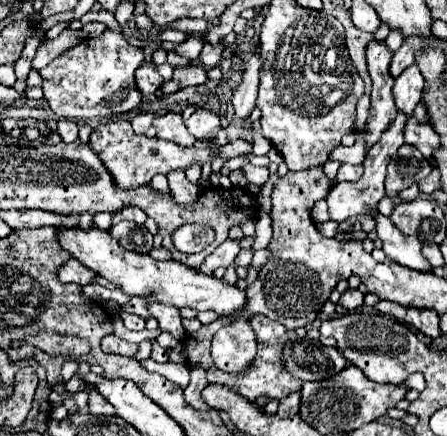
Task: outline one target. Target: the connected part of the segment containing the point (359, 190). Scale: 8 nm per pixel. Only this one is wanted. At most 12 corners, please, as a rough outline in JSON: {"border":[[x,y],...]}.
{"border":[[406,113],[372,145],[364,175],[326,195],[332,221],[370,213],[386,195],[386,165],[402,145]]}

